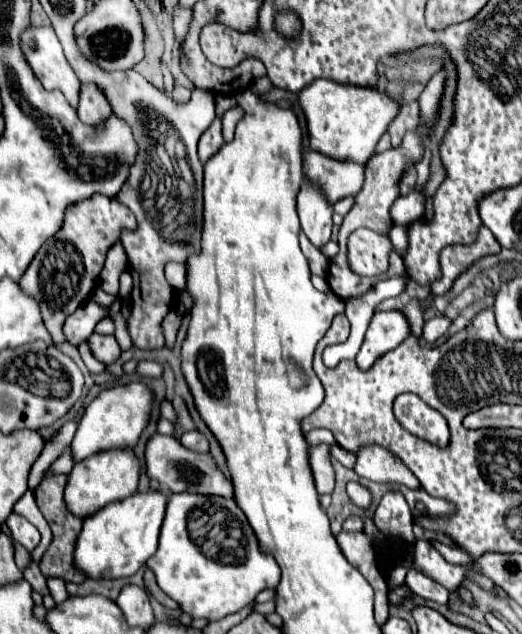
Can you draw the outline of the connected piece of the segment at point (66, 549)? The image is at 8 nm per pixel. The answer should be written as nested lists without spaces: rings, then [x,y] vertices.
[[[52,475],[52,477],[44,477],[40,481],[40,485],[34,489],[34,497],[36,497],[36,503],[40,507],[40,511],[44,513],[52,533],[54,533],[54,541],[50,543],[48,551],[44,553],[42,561],[40,561],[40,571],[44,577],[60,577],[64,581],[72,581],[72,583],[82,583],[86,577],[74,569],[72,565],[72,553],[74,553],[74,543],[76,543],[76,537],[82,529],[82,519],[78,517],[72,517],[72,513],[68,513],[66,505],[64,505],[64,499],[62,499],[62,493],[64,493],[64,485],[66,485],[66,475]]]

